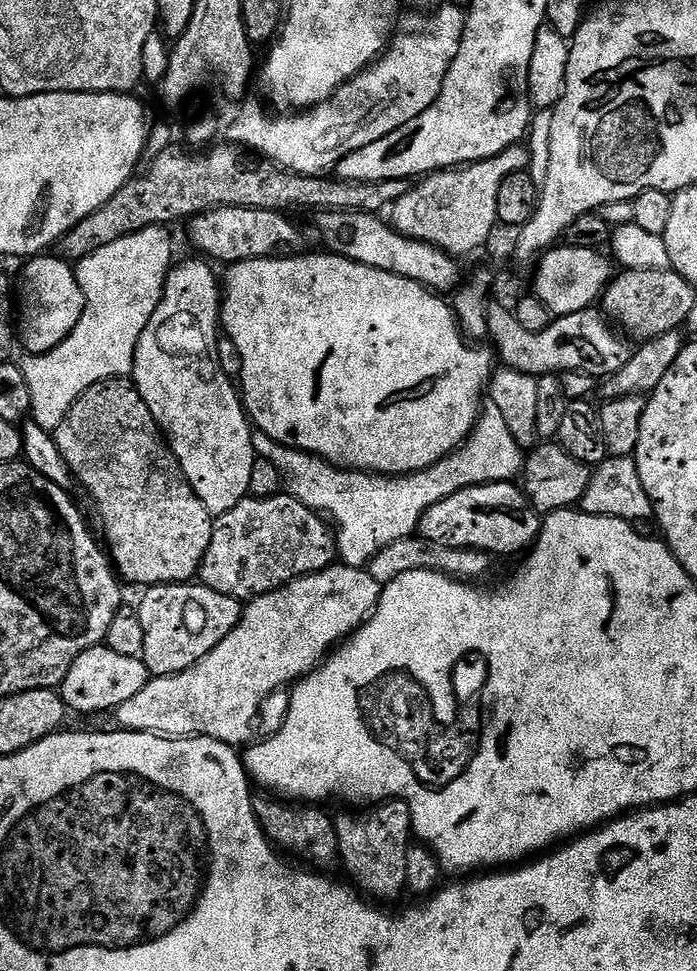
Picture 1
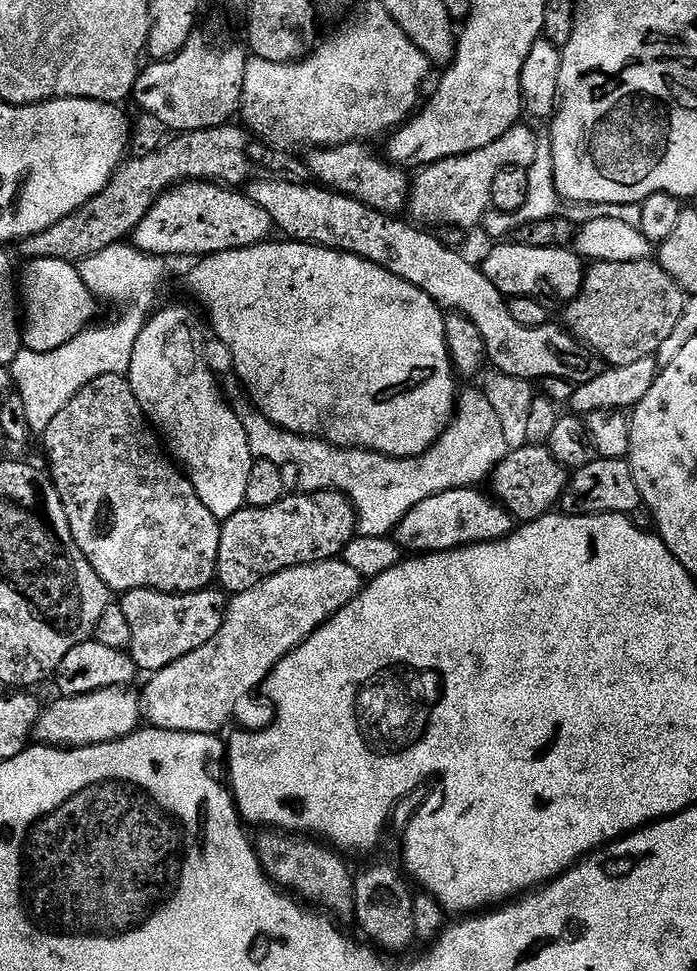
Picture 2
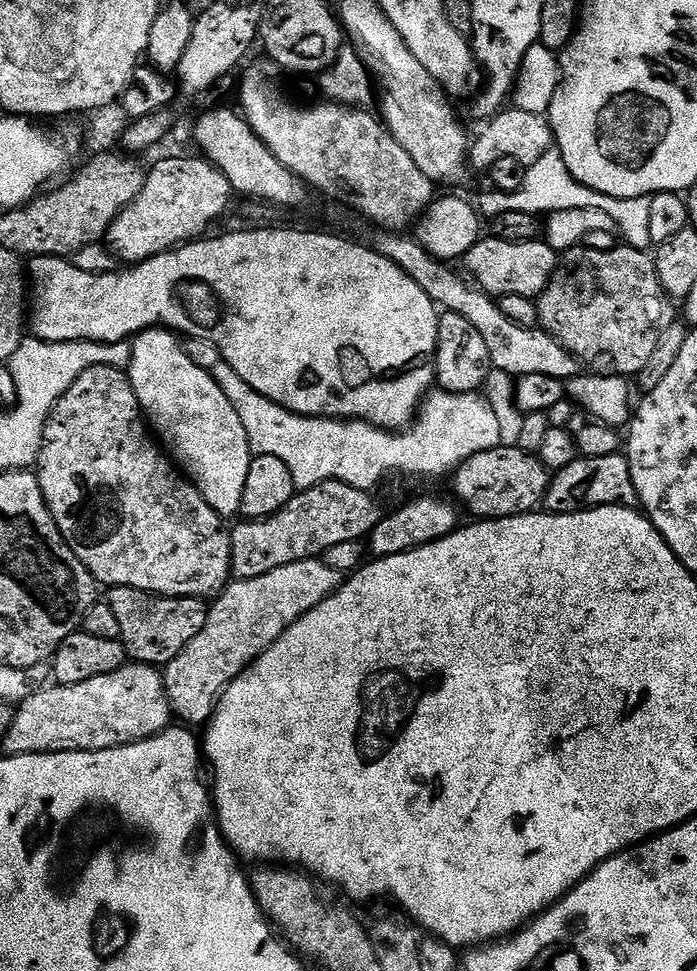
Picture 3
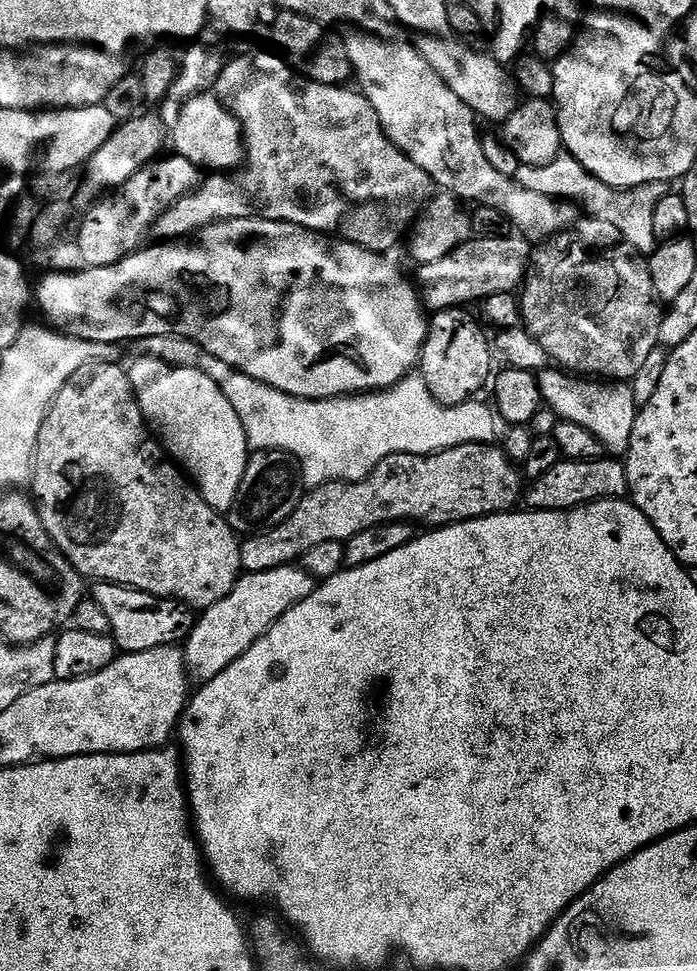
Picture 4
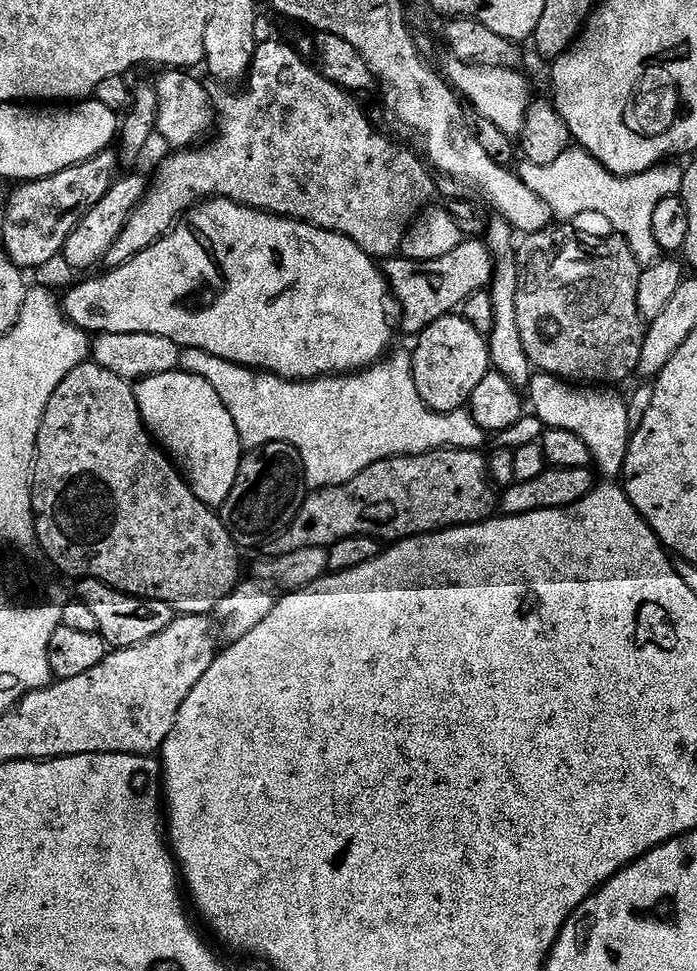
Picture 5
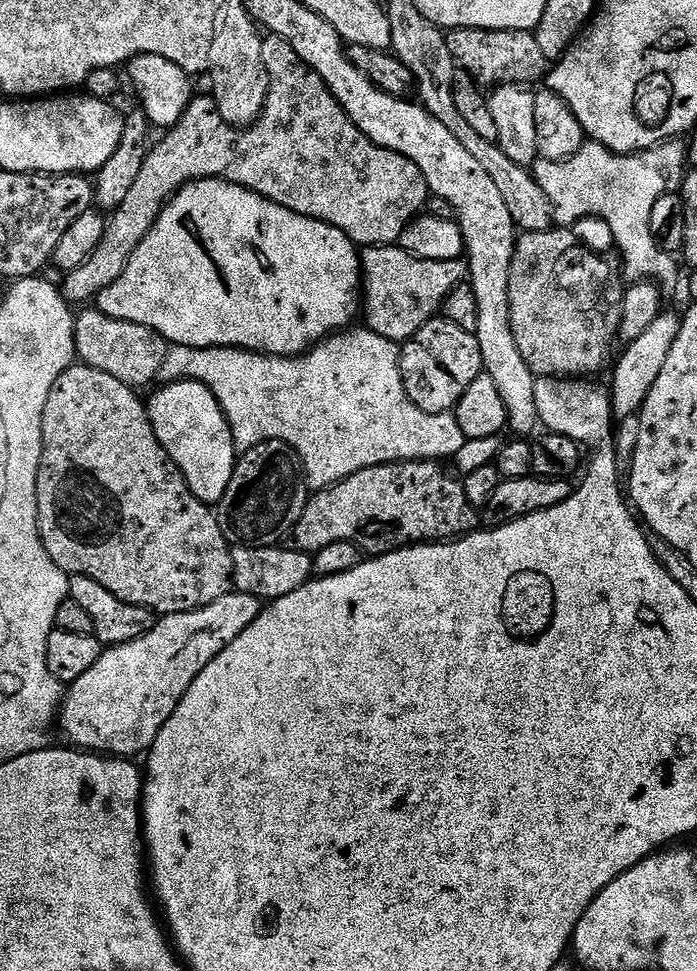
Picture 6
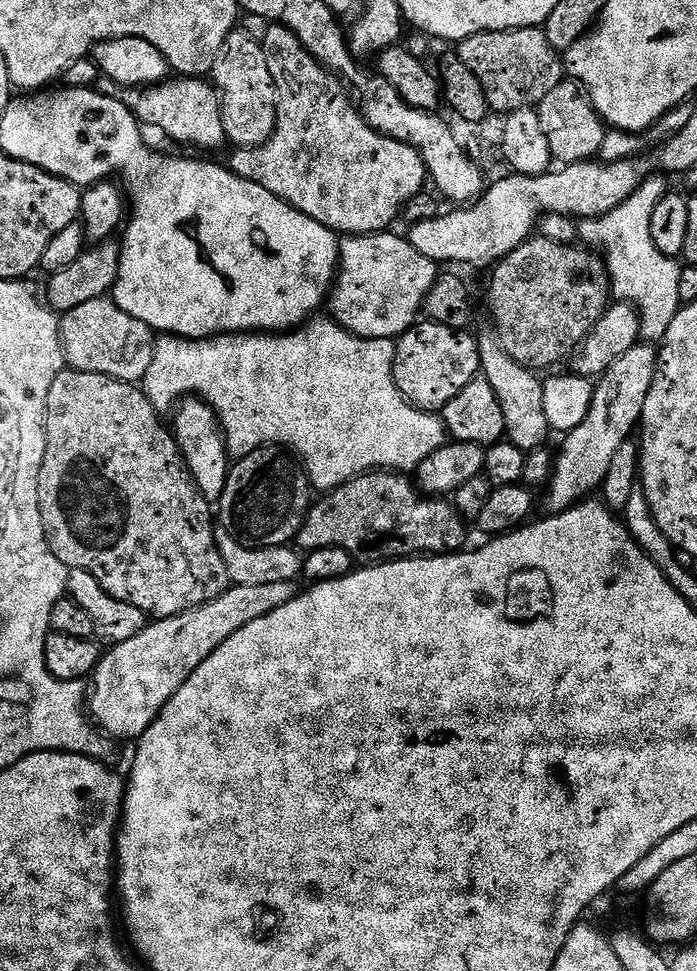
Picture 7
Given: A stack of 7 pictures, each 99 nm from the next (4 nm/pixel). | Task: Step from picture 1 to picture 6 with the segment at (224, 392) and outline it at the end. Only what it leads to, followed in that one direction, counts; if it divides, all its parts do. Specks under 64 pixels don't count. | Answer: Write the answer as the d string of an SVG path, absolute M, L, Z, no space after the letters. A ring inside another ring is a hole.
M173 380L165 383L152 397L147 397L146 407L150 426L154 426L154 434L158 442L166 450L166 454L176 463L178 470L186 478L194 498L198 498L209 506L219 505L220 500L226 494L226 486L230 486L230 478L234 478L234 470L238 459L238 449L230 422L214 394L201 380Z

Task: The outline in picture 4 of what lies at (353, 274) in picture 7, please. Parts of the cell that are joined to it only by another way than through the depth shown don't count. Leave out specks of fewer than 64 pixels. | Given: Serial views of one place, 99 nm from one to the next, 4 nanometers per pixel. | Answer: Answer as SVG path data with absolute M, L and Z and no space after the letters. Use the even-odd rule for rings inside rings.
M516 234L507 238L468 240L450 254L446 254L446 258L421 264L415 269L417 272L414 280L418 285L420 299L425 309L435 314L447 308L475 305L490 298L490 294L516 292L528 274L533 251L533 245Z

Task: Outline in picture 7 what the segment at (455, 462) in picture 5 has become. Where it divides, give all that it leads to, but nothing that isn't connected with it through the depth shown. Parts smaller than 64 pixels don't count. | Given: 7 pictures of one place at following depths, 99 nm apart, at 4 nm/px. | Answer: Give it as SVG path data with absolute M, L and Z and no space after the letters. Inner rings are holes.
M392 470L365 472L319 499L309 507L308 517L294 541L304 554L319 548L341 548L352 555L353 561L373 565L405 558L446 556L467 545L466 522L451 503L425 496L407 475Z

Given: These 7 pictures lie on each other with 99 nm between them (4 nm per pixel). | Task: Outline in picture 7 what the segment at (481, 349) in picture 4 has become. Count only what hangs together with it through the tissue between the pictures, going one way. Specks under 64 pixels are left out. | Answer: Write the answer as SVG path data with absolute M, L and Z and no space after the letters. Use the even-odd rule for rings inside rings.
M417 322L412 325L409 332L401 334L395 341L396 353L392 363L392 373L398 390L408 399L409 404L413 404L415 408L420 408L424 412L439 413L446 406L446 402L450 402L450 398L454 398L462 390L466 390L466 386L470 386L470 382L481 375L480 341L470 333L471 331L468 330L441 324Z

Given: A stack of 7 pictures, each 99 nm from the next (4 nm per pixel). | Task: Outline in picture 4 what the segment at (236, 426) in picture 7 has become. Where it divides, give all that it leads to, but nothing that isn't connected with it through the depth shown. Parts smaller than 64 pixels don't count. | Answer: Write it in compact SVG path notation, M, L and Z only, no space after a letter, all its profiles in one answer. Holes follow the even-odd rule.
M204 354L200 357L200 371L205 372L226 394L234 414L242 418L242 430L246 430L249 449L258 452L290 452L300 466L300 475L309 489L320 488L323 484L365 480L390 454L418 454L429 456L463 444L490 444L497 439L494 432L496 413L491 407L479 404L479 399L467 400L465 404L450 406L440 404L430 394L419 374L410 374L383 392L370 392L354 396L336 396L333 400L300 400L282 390L274 390L238 370L226 366L218 358Z

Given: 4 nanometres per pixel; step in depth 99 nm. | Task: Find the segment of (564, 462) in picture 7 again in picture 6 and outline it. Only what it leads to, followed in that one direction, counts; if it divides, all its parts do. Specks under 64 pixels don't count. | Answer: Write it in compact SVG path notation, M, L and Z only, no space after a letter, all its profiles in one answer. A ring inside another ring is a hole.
M668 310L661 311L658 318L654 318L654 323L642 333L638 338L634 338L634 342L630 342L623 349L625 352L621 354L615 361L612 372L612 384L610 383L610 391L612 394L612 414L617 421L625 420L631 416L637 415L640 407L646 402L646 394L650 394L650 386L654 386L655 380L658 379L658 374L662 374L662 366L666 362L666 357L670 354L670 349L674 347L674 338L678 338L678 330L680 329L681 317L675 316L674 313Z

